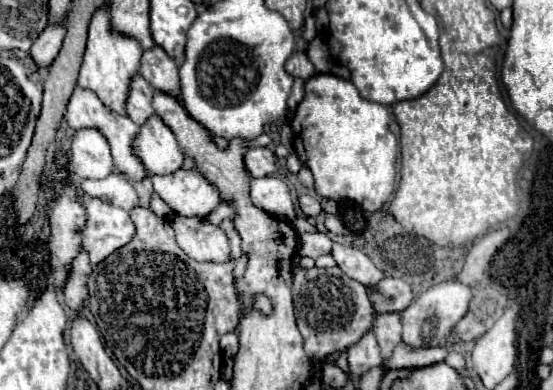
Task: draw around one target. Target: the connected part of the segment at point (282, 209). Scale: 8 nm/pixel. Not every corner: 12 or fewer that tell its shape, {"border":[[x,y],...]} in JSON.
{"border":[[276,176],[252,180],[258,208],[296,218],[288,186]]}

